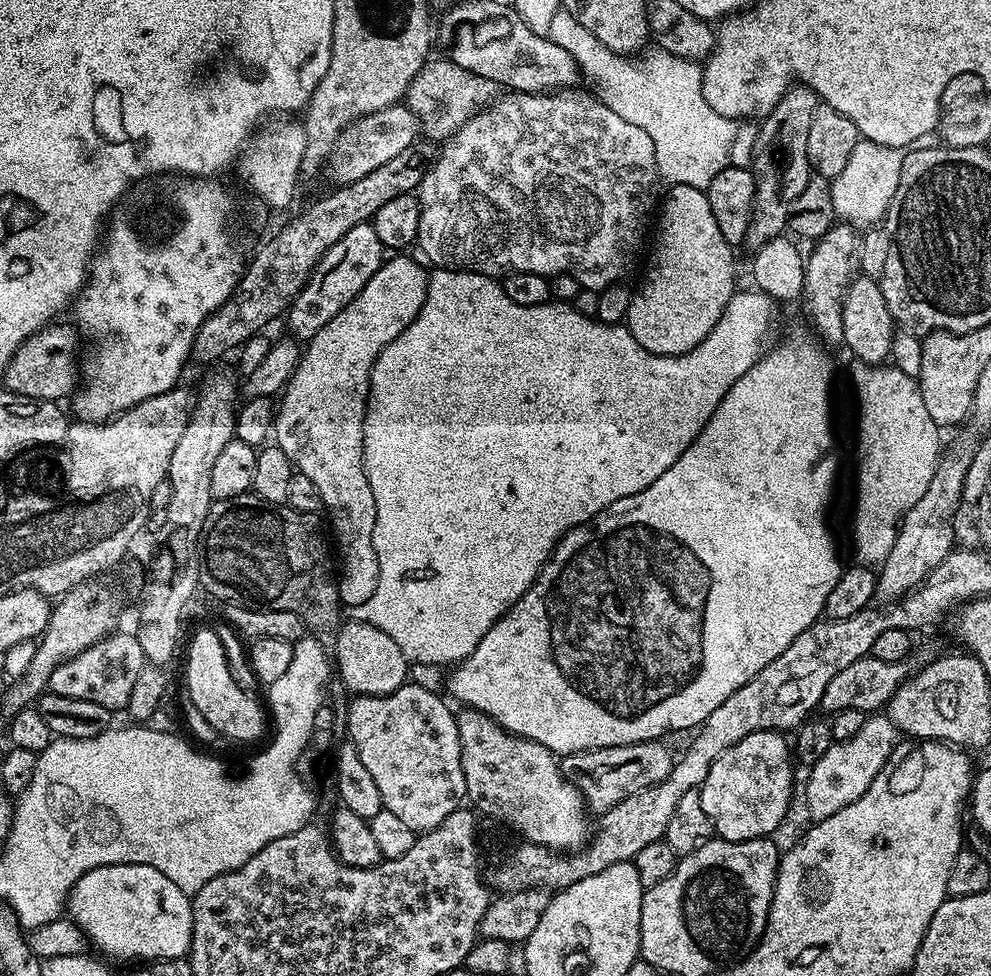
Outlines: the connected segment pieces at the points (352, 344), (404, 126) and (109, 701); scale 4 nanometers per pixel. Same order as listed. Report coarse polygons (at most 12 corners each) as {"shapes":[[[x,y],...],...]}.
{"shapes":[[[396,254],[301,351],[274,440],[332,519],[341,605],[378,590],[364,412],[422,310]],[[404,102],[340,131],[326,161],[337,185],[417,143],[421,122]],[[116,630],[63,660],[48,688],[127,709],[144,648]]]}

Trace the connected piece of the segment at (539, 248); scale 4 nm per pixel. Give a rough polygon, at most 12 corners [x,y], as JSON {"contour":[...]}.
{"contour":[[508,90],[418,189],[429,265],[625,279],[654,142]]}

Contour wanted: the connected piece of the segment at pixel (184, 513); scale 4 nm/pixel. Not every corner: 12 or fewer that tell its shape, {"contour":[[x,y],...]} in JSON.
{"contour":[[212,376],[166,479],[172,552],[188,560],[213,503],[210,470],[236,434],[238,384]]}

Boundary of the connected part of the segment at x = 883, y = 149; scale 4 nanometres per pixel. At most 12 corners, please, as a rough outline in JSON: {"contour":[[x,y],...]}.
{"contour":[[861,139],[831,177],[837,217],[876,226],[905,149]]}

